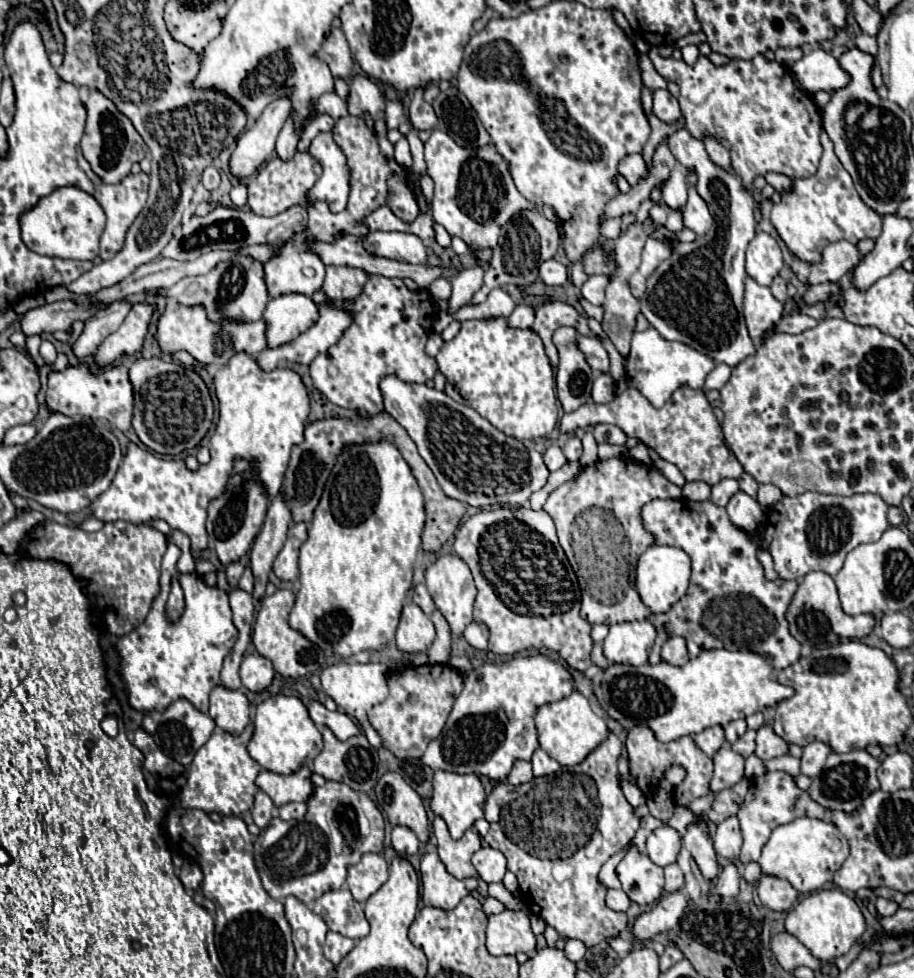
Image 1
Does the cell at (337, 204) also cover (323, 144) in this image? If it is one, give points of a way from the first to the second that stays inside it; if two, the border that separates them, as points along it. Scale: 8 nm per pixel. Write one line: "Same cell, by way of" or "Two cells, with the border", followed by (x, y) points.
Same cell, by way of (339, 205), (340, 181), (326, 155)

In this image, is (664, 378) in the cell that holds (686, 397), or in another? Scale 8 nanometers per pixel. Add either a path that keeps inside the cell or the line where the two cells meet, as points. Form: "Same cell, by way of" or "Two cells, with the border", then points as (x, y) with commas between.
Two cells, with the border (628, 387), (639, 390), (658, 409), (662, 408), (669, 401), (675, 390), (681, 389), (683, 386), (689, 385), (689, 388), (703, 389)

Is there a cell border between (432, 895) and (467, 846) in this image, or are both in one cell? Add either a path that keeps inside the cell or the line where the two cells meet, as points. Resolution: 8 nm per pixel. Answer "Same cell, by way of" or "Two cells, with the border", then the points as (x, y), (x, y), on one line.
Two cells, with the border (434, 849), (451, 876), (459, 880), (478, 877)

